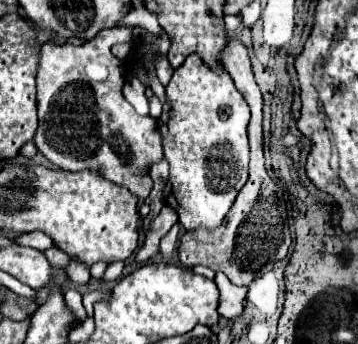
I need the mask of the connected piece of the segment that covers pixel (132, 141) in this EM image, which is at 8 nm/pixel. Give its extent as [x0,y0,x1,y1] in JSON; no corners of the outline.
[34,25,162,199]

